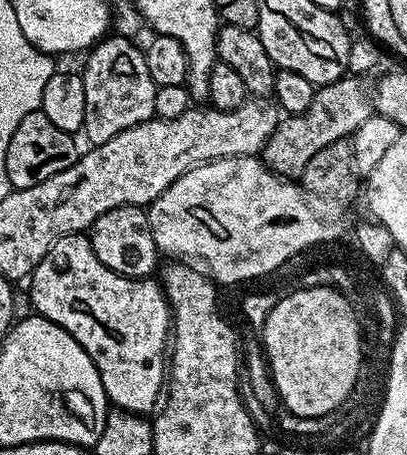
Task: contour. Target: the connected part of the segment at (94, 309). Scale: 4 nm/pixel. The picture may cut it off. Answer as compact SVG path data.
M84 233L58 238L30 274L31 281L28 297L36 308L33 310L50 319L50 323L58 323L58 327L70 331L70 335L82 343L86 355L90 355L94 367L98 367L109 402L127 413L151 414L166 389L166 354L170 349L172 310L168 308L163 284L156 279L127 277L118 275L118 271L110 271L110 267L94 255L91 240Z

